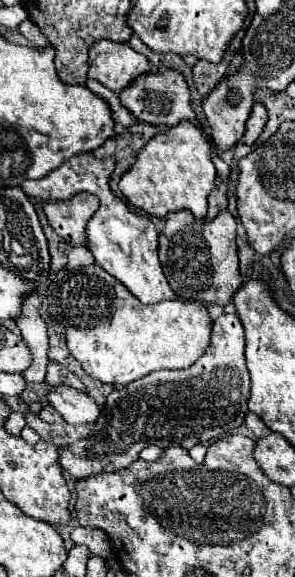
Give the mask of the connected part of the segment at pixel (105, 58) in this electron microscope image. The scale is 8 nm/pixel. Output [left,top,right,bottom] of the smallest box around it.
[89,41,147,93]

